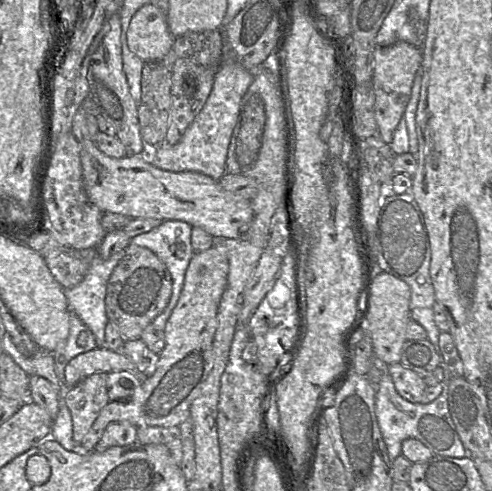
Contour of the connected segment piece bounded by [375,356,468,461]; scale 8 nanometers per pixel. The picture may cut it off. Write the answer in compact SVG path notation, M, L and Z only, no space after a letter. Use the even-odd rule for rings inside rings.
M442 359L440 366L444 371L441 382L441 394L429 404L412 403L404 399L396 391L393 380L388 372L384 372L375 391L375 415L377 423L387 447L388 457L393 461L402 455L402 442L407 438L415 438L422 442L434 454L454 458L468 457L468 453L455 429L448 408L448 392L450 373L448 366Z

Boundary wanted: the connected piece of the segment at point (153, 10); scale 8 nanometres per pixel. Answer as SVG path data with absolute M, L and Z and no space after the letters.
M152 4L142 6L133 16L127 31L129 49L143 62L161 60L174 44L166 12Z

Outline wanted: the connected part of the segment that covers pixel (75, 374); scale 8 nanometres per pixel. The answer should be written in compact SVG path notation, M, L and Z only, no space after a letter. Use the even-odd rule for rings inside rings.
M97 347L71 359L65 367L64 377L66 385L73 387L94 373L119 371L130 372L136 377L141 373L123 352Z

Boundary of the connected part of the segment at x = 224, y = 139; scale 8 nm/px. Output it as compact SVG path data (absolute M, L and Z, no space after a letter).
M235 59L222 60L216 72L211 93L209 94L201 111L185 131L181 140L175 145L166 144L164 140L164 142L157 147L147 147L145 143L144 151L139 155L134 156L140 156L145 161L152 163L157 168L163 170L172 172L199 172L215 180L219 180L225 173L227 173L226 160L230 139L238 119L241 100L251 85L253 78L253 73L245 69Z

